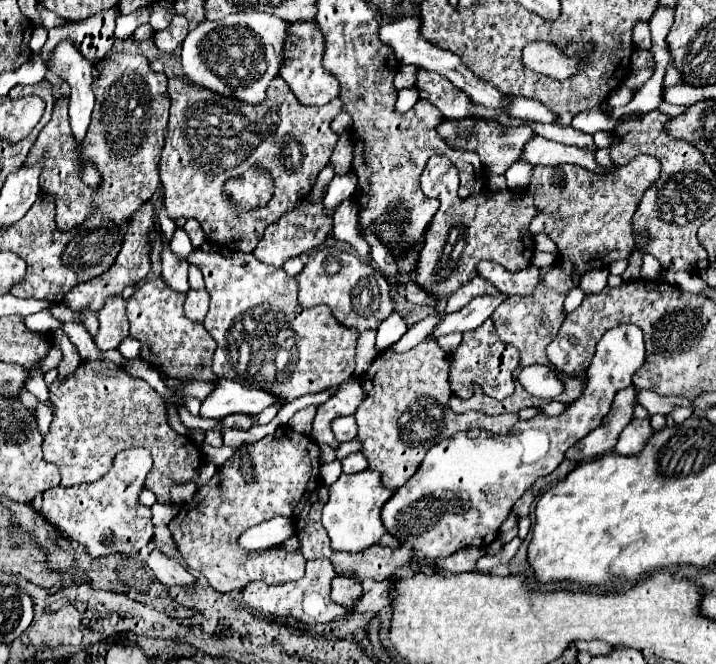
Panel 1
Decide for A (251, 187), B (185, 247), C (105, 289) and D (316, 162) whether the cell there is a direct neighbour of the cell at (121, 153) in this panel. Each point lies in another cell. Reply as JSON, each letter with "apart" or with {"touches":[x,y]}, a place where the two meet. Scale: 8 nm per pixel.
{"A":"apart","B":"apart","C":{"touches":[138,209]},"D":{"touches":[164,133]}}

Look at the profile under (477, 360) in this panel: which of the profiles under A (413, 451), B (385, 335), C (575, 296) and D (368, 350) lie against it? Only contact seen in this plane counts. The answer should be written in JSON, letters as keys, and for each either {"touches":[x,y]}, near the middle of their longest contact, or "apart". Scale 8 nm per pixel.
{"A":{"touches":[448,375]},"B":"apart","C":"apart","D":"apart"}

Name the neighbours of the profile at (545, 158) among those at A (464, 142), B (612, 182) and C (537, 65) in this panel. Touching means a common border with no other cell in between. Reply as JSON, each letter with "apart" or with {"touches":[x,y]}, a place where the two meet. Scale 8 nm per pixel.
{"A":{"touches":[523,146]},"B":{"touches":[570,163]},"C":"apart"}

